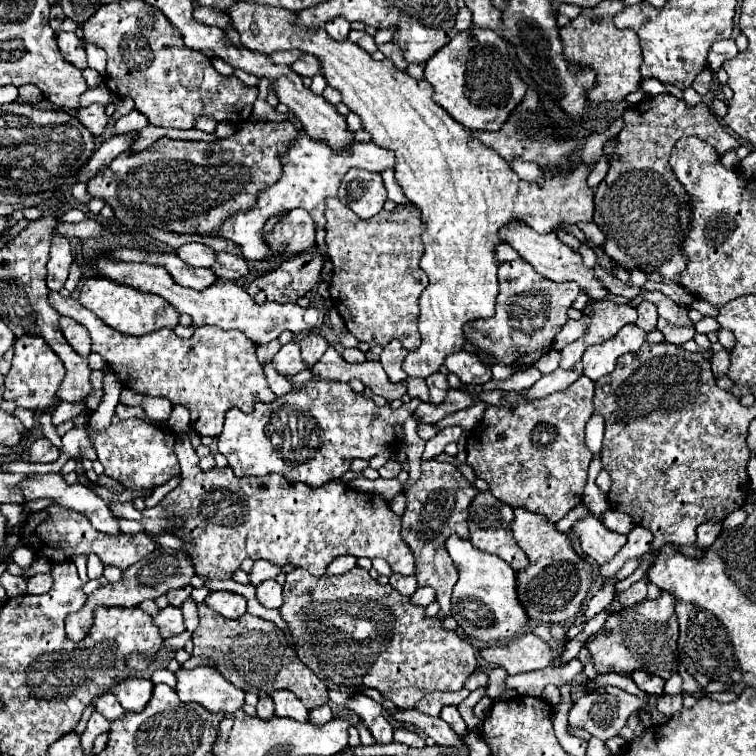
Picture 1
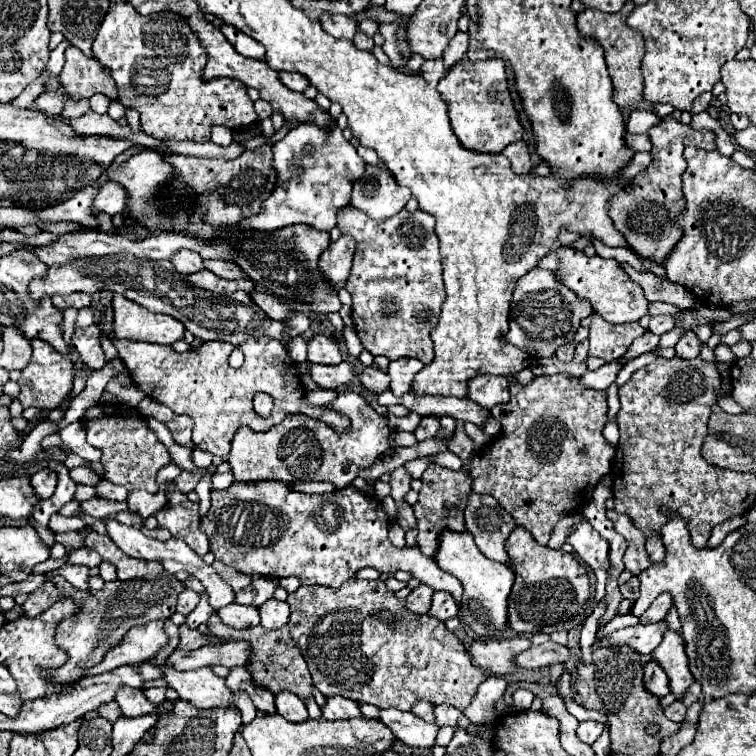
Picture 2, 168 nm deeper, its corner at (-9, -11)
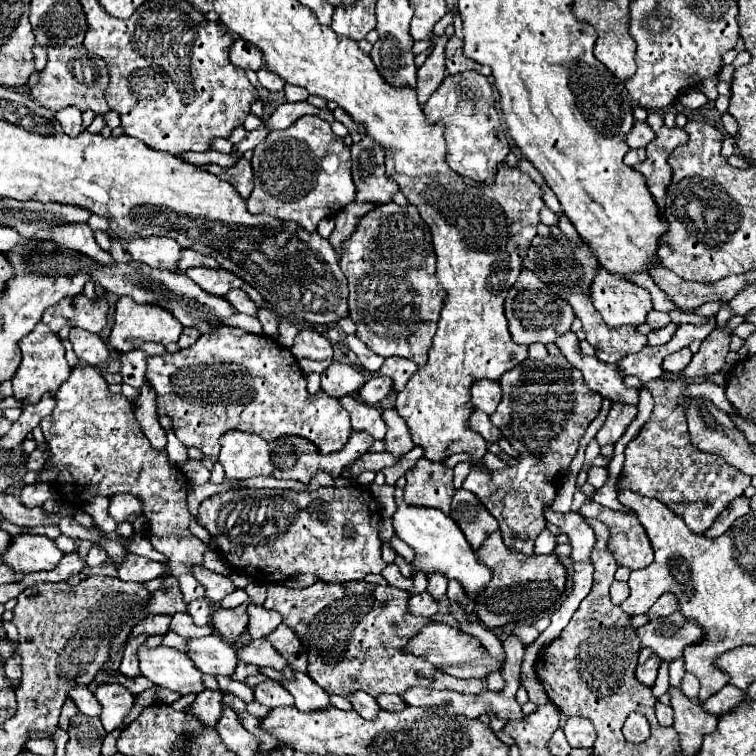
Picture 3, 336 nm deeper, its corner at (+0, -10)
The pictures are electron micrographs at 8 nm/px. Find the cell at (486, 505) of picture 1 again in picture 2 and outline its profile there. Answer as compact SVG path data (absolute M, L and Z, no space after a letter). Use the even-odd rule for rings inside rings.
M475 492L469 494L465 508L465 526L473 534L475 544L487 558L509 564L505 540L517 524L513 516L505 512L493 496Z

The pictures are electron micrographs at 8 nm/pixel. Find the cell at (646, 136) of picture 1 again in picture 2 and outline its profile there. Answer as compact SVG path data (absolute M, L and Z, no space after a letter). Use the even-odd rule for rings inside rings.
M673 116L661 118L657 126L649 132L651 138L651 164L639 172L631 180L627 188L617 192L609 204L609 216L615 228L625 236L627 244L633 252L647 256L663 264L671 252L671 248L681 238L681 228L677 226L677 214L683 212L685 200L681 194L681 176L683 176L683 150L687 146L699 146L707 150L715 150L715 134L711 130L693 130L687 124L677 122Z

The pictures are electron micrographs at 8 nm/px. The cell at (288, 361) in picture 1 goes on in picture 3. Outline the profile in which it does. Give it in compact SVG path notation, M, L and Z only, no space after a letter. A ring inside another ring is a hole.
M334 361L322 375L322 391L330 397L342 397L348 393L356 393L364 385L362 373L358 373L352 365Z

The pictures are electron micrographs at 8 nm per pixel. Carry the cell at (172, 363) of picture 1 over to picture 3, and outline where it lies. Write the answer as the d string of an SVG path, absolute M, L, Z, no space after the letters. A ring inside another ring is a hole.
M222 327L220 331L200 335L192 347L180 349L178 353L148 357L146 381L156 391L158 415L172 417L172 431L180 443L200 449L206 457L218 457L218 439L230 429L254 433L266 441L284 435L302 435L316 443L320 453L340 451L352 433L348 411L338 403L338 399L326 393L318 393L314 397L306 393L304 373L300 371L296 357L286 347L272 337L246 333L236 327Z

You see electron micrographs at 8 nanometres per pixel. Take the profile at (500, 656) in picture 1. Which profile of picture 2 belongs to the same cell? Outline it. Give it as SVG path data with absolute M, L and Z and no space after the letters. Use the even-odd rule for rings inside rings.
M503 638L503 640L473 640L471 644L463 642L467 654L471 660L481 666L483 670L495 674L495 676L505 676L517 666L513 664L513 656L529 648L527 638Z

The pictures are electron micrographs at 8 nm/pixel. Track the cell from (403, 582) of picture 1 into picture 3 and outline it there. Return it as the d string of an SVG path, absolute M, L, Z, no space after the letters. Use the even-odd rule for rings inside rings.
M426 591L420 593L420 595L412 595L408 599L408 607L410 607L412 615L422 615L426 619L430 619L438 613L438 603Z

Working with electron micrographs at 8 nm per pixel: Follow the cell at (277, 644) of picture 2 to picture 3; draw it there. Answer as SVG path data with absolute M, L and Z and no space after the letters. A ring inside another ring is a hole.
M278 625L268 637L266 641L270 641L270 645L288 661L288 667L292 671L298 671L298 673L306 673L306 653L300 645L300 639L296 637L296 633L286 627L286 625Z

